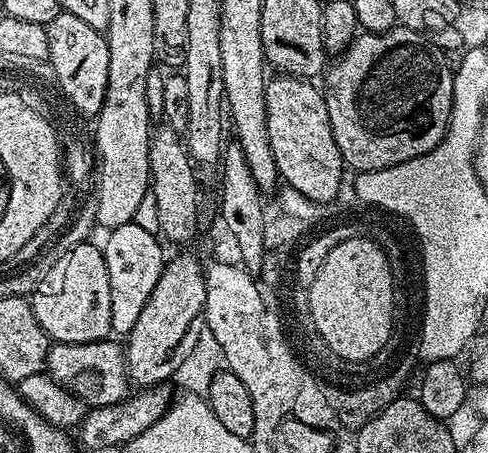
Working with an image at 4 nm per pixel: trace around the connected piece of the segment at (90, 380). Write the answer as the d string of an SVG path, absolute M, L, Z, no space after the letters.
M115 338L84 344L52 343L47 352L45 371L58 384L64 384L70 392L80 396L91 408L121 402L129 392L127 353L124 345Z

